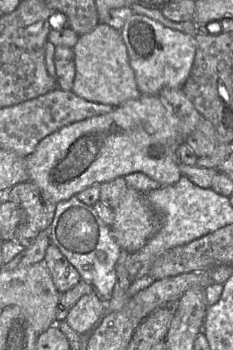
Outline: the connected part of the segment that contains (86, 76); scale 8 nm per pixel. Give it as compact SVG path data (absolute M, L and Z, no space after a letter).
M99 23L93 30L79 37L73 51L76 74L71 91L77 96L114 107L141 96L120 31Z

